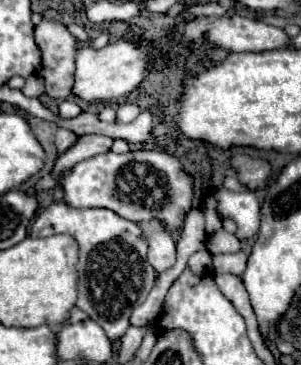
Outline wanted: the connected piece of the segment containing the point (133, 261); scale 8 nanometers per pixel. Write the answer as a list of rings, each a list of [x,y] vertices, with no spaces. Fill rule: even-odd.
[[[53,202],[35,216],[31,236],[45,238],[53,234],[69,234],[79,244],[75,306],[105,328],[111,340],[119,340],[129,328],[131,310],[145,302],[157,276],[153,266],[147,262],[147,244],[139,226],[105,208],[77,210],[65,202]]]

